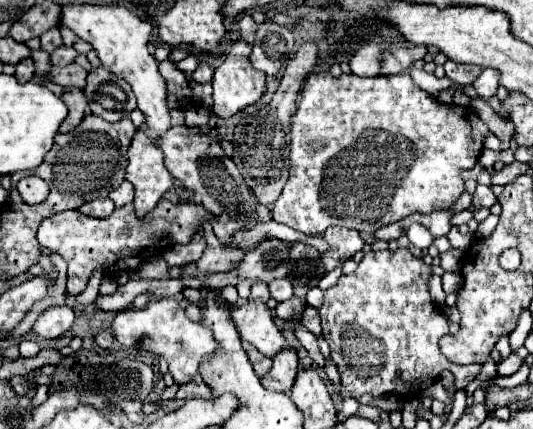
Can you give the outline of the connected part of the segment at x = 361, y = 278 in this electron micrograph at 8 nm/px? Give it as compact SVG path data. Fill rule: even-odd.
M398 248L396 252L368 252L360 260L354 274L342 274L340 280L324 290L324 304L320 306L322 336L330 344L332 360L340 374L340 394L360 398L362 394L382 396L382 394L420 394L436 382L442 370L454 374L455 387L464 390L480 372L480 364L452 364L438 346L438 340L448 334L448 318L432 304L428 294L430 266L410 254L408 248Z

